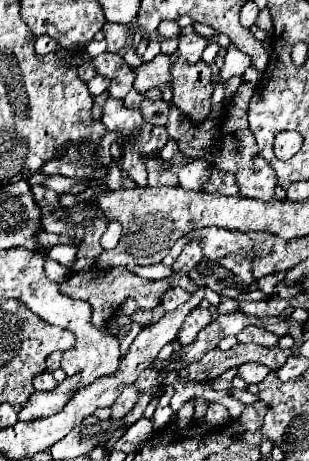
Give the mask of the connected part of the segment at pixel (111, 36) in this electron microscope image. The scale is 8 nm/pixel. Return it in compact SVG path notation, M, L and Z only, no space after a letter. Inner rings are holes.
M104 23L102 31L106 35L106 43L108 43L110 53L118 53L126 45L126 41L130 37L128 27L122 25L122 23Z

